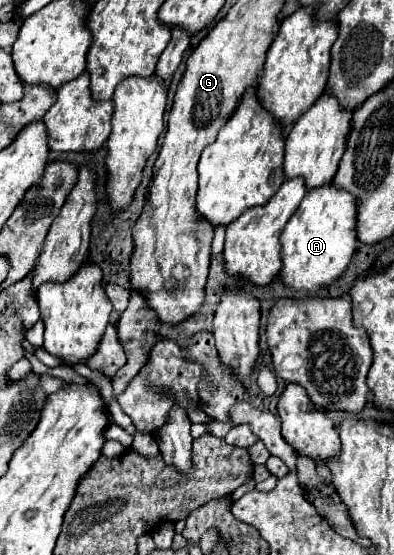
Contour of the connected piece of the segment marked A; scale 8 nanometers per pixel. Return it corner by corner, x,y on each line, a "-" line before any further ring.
333,183
309,189
289,219
281,235
281,245
283,281
305,295
317,295
321,287
341,277
359,245
355,197
345,189
337,189

